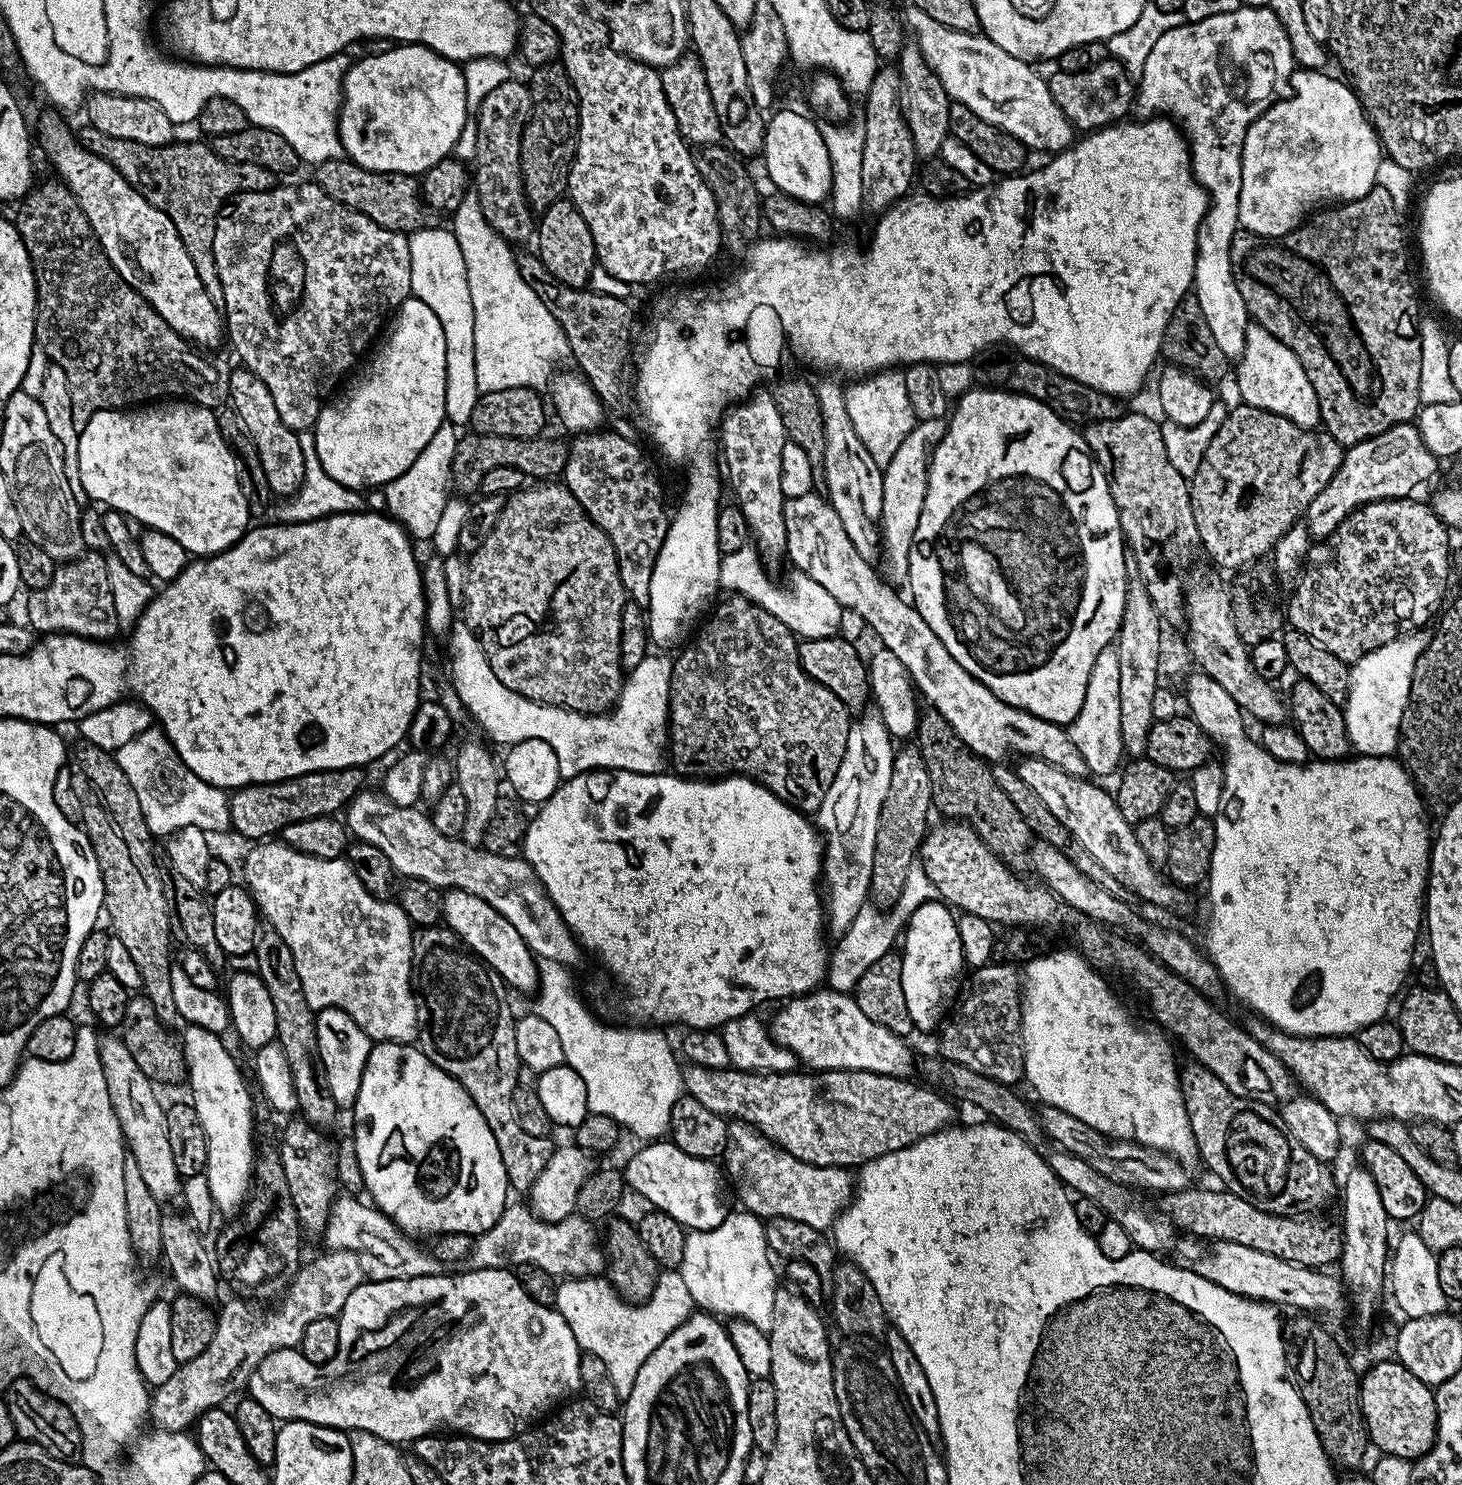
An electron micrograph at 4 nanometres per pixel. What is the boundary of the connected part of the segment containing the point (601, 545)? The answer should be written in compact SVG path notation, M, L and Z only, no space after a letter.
M532 482L507 497L494 530L490 530L480 549L471 553L467 566L468 581L464 587L464 604L466 609L468 608L466 619L486 654L486 662L490 662L490 670L498 674L498 682L502 682L502 686L539 704L564 708L568 712L603 714L615 705L626 679L625 669L620 667L622 610L626 603L626 593L622 586L622 578L618 574L618 558L614 554L614 546L608 535L588 517L586 510L582 510L578 498L570 494L563 482Z

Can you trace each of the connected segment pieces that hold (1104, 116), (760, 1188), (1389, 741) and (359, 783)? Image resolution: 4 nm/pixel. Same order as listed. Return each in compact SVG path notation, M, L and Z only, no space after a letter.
M1109 58L1081 72L1053 72L1053 76L1047 77L1050 94L1054 94L1054 102L1062 106L1068 120L1072 121L1072 127L1077 130L1107 128L1110 124L1123 121L1127 117L1124 115L1133 111L1134 80L1117 60Z
M743 1122L729 1123L728 1138L730 1143L722 1157L722 1168L730 1181L731 1191L733 1188L737 1198L744 1203L741 1204L743 1211L761 1218L790 1218L807 1226L828 1230L852 1201L854 1176L849 1169L823 1168L802 1162L794 1158L794 1154L767 1140L758 1129Z
M1413 630L1396 640L1386 642L1378 650L1366 654L1350 668L1350 694L1347 704L1343 705L1344 721L1348 731L1348 743L1361 756L1392 756L1397 751L1400 739L1400 723L1407 708L1408 695L1411 692L1411 676L1417 673L1424 647L1429 642L1429 633Z
M363 767L331 768L303 772L301 776L273 784L247 784L245 788L235 789L228 801L231 831L245 836L248 842L264 842L299 820L339 813L339 808L347 809L348 803L365 787L364 772Z

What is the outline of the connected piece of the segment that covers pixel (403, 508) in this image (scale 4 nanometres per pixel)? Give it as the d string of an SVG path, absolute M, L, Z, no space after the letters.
M447 422L440 424L438 430L434 430L434 436L423 454L410 466L410 470L404 471L383 487L385 511L392 519L399 521L405 532L415 541L431 541L436 532L445 502L450 497L451 468L458 440L457 425Z

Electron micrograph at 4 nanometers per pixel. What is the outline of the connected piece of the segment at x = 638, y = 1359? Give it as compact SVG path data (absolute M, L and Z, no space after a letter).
M676 1270L661 1271L656 1277L654 1290L643 1302L625 1300L607 1279L595 1280L594 1276L589 1274L583 1278L568 1278L557 1283L554 1307L562 1314L562 1318L566 1318L570 1330L574 1330L574 1338L580 1343L581 1349L590 1354L598 1354L598 1358L606 1362L606 1370L610 1370L610 1382L614 1382L614 1390L618 1390L618 1394L626 1398L634 1386L634 1378L638 1378L638 1370L642 1370L642 1362L646 1362L646 1358L650 1358L650 1354L654 1354L654 1350L662 1346L665 1338L693 1315L694 1301Z

